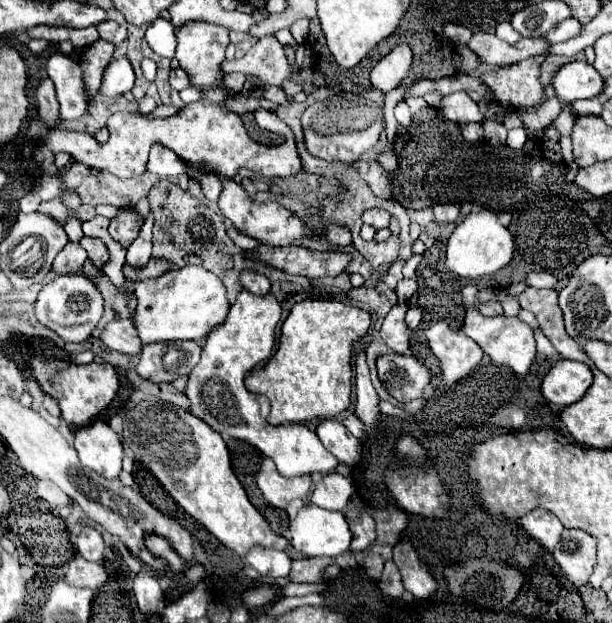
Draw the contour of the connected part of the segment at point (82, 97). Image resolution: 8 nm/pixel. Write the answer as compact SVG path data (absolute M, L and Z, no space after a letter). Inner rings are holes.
M53 53L47 61L47 73L55 83L57 101L61 105L61 119L69 121L85 115L89 101L81 65L61 53Z

